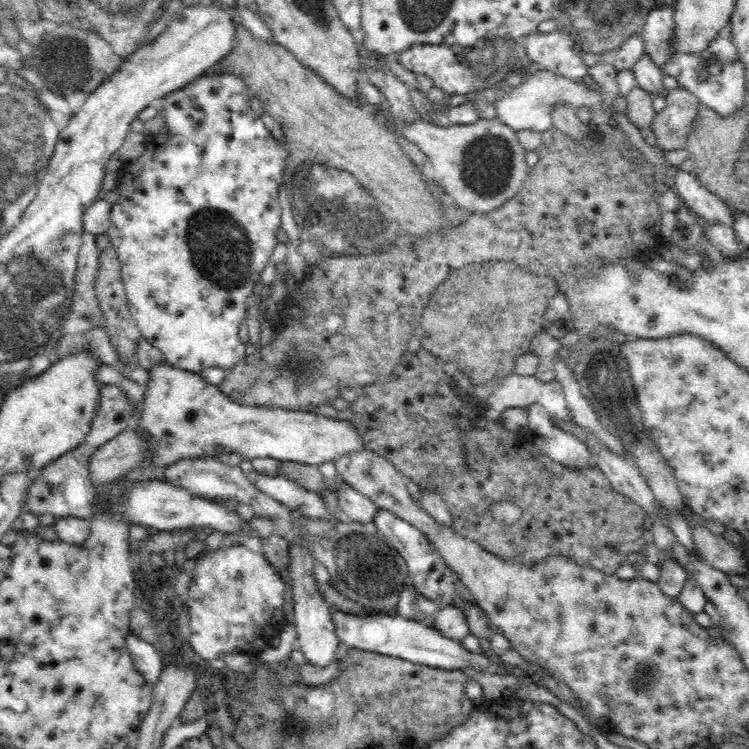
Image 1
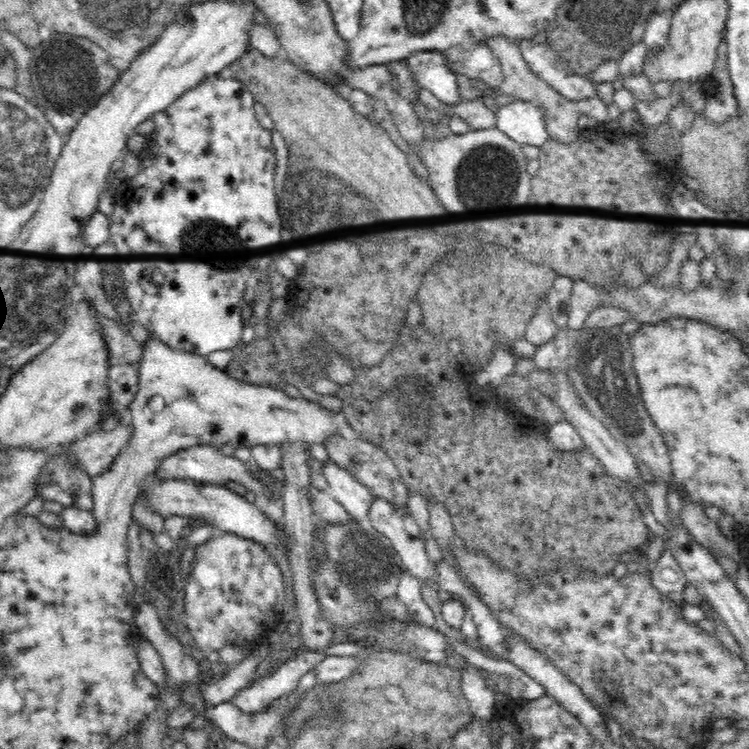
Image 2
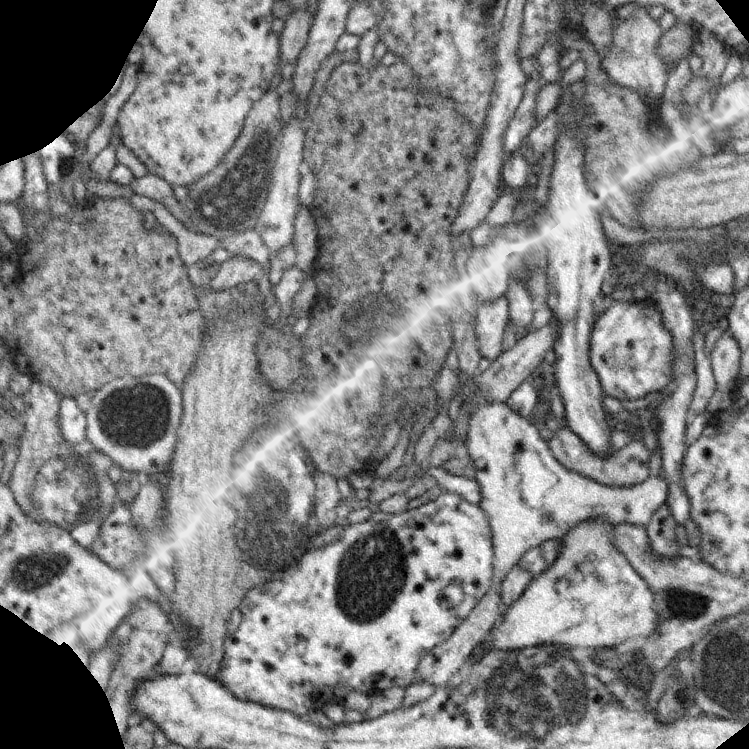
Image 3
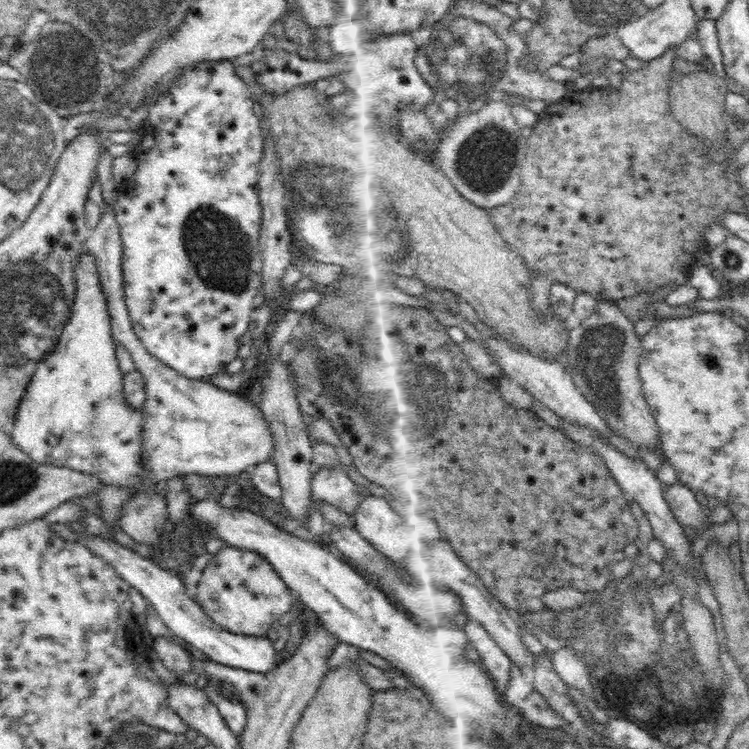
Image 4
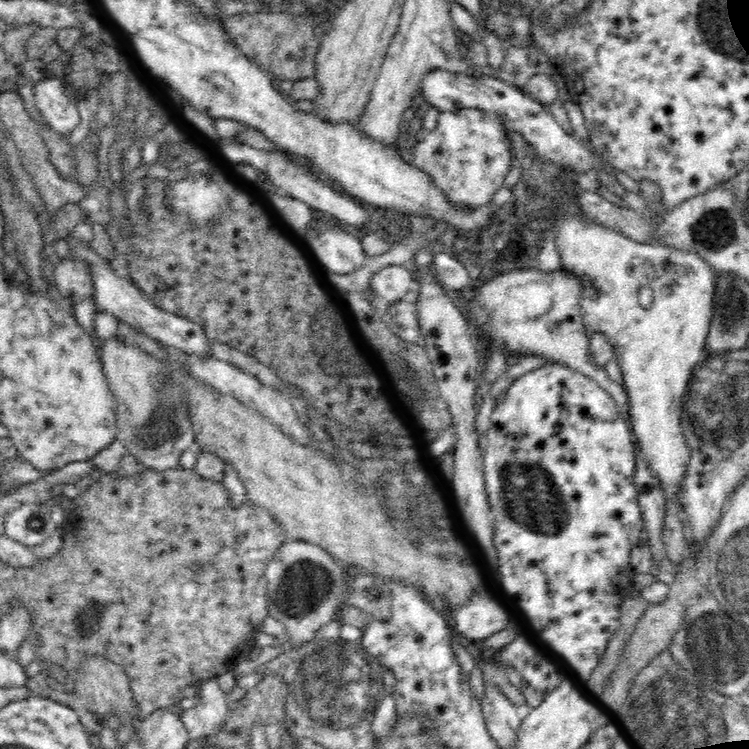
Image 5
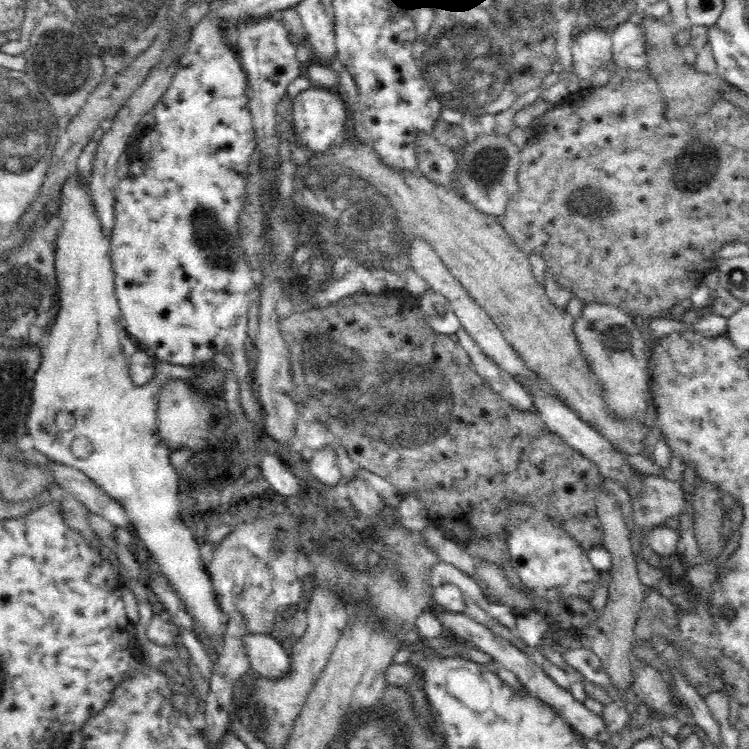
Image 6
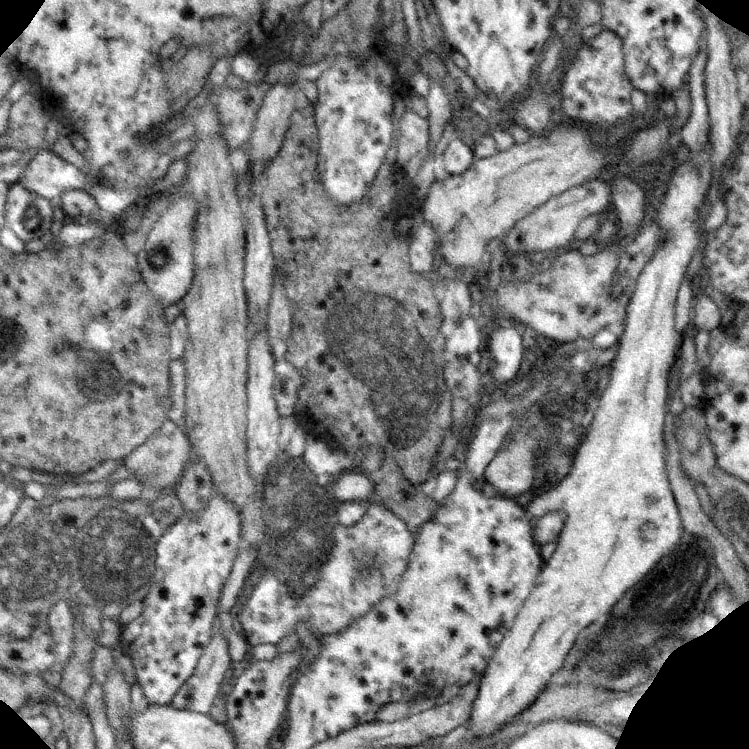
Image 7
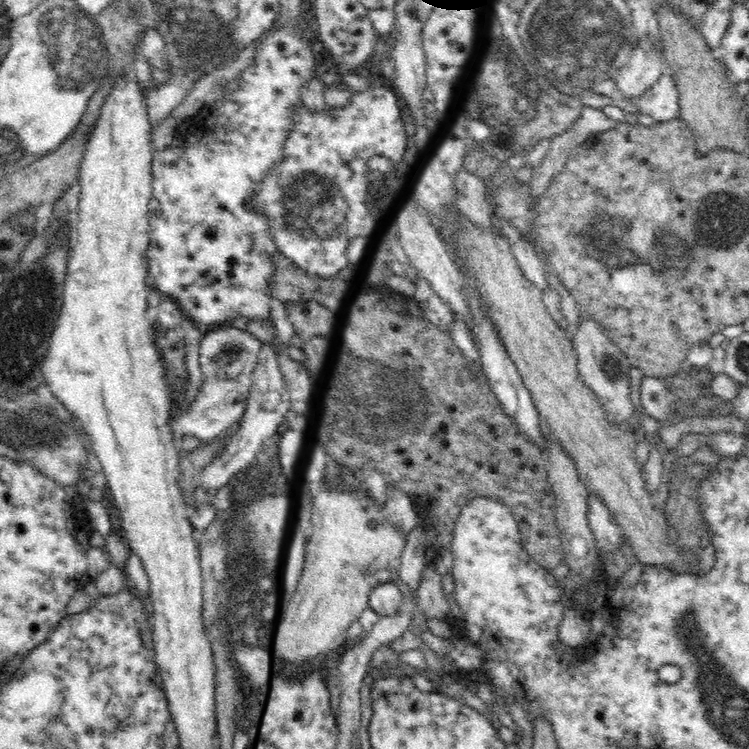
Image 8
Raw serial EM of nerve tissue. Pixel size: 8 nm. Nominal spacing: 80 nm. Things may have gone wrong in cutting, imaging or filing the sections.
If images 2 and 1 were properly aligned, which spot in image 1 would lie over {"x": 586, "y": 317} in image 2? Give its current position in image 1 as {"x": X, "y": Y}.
{"x": 586, "y": 327}

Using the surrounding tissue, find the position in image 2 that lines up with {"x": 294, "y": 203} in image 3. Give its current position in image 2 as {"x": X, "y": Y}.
{"x": 560, "y": 411}

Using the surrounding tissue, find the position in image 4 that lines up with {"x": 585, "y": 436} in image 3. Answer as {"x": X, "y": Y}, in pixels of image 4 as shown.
{"x": 199, "y": 507}

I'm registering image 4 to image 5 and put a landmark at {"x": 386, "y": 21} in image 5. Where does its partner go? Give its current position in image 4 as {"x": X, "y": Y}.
{"x": 308, "y": 734}

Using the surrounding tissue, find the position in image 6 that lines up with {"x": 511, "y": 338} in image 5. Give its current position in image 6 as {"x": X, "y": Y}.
{"x": 219, "y": 399}

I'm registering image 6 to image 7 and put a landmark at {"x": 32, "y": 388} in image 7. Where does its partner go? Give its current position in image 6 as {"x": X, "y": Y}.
{"x": 635, "y": 152}

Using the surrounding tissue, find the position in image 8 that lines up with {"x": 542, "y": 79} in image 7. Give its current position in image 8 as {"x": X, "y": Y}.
{"x": 351, "y": 710}

